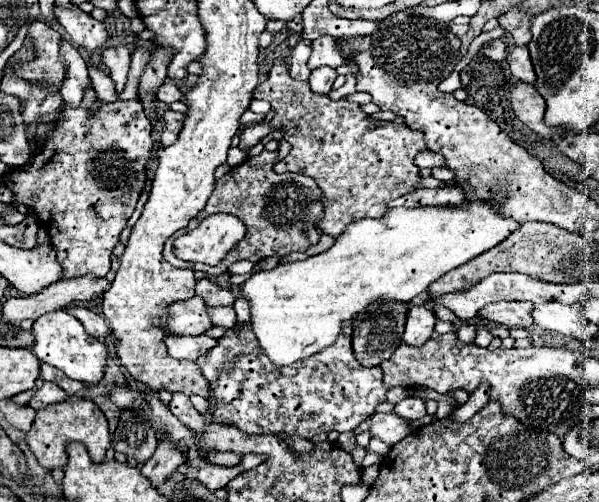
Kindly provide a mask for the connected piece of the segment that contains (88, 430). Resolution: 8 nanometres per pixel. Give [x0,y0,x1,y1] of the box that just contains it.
[27,396,111,472]

